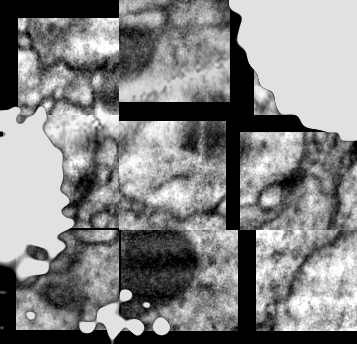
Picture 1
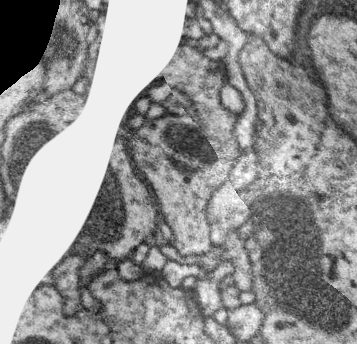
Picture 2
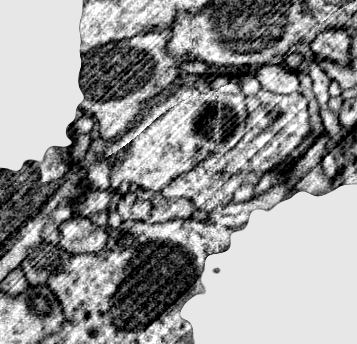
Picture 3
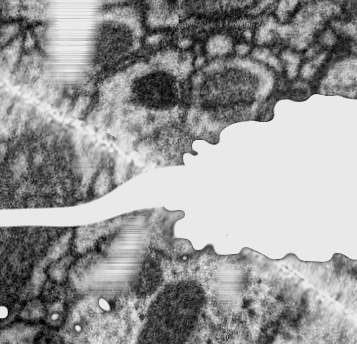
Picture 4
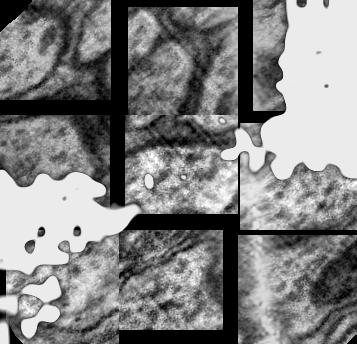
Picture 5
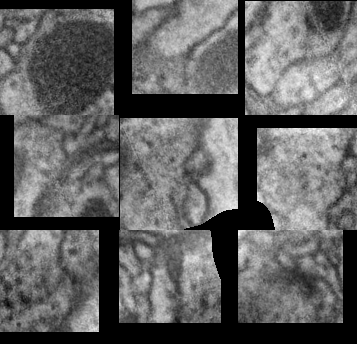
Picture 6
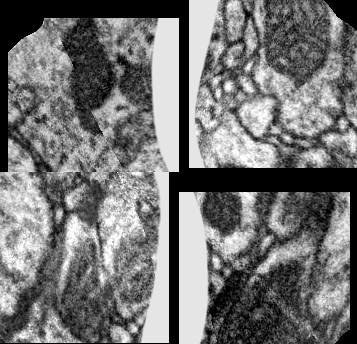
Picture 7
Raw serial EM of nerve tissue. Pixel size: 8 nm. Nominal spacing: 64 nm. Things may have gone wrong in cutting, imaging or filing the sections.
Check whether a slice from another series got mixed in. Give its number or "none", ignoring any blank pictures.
5

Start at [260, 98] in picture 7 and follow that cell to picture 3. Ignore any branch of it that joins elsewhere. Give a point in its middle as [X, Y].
[112, 84]

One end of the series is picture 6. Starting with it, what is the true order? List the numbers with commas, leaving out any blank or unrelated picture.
6, 2, 1, 3, 4, 7

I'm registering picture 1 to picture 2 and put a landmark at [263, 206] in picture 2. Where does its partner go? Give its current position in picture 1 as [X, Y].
[180, 243]

